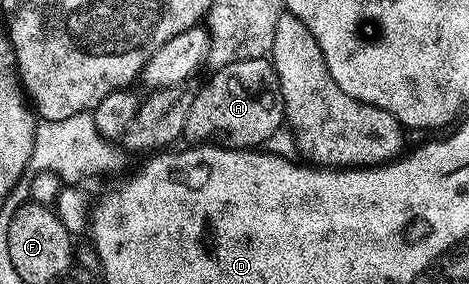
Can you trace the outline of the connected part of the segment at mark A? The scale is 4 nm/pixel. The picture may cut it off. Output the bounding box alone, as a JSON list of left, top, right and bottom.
[184,59,286,149]

